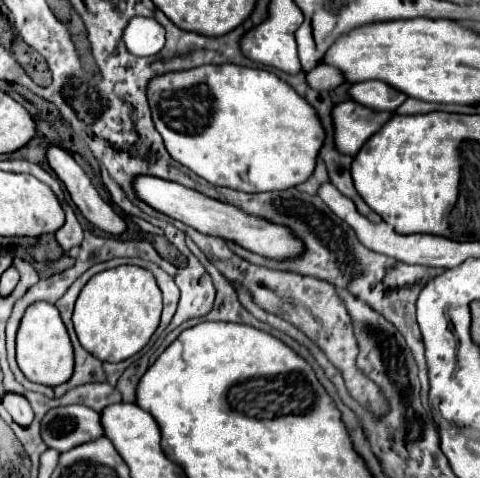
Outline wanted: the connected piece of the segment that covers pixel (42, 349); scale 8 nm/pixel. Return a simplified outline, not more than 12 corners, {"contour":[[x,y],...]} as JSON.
{"contour":[[37,301],[17,331],[17,365],[49,387],[73,373],[55,305]]}

